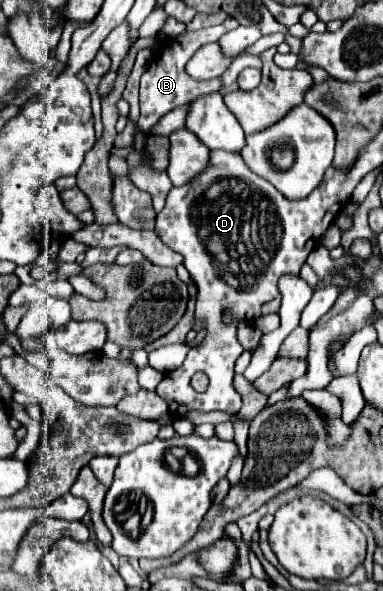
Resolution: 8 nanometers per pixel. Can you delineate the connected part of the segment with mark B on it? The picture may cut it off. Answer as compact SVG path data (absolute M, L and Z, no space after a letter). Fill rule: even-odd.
M227 18L223 24L219 26L211 26L211 28L203 28L197 32L183 32L179 36L175 36L173 40L169 40L157 54L157 60L153 60L153 66L147 68L147 72L141 76L141 116L137 126L147 132L153 124L159 122L161 116L165 116L167 112L171 112L177 106L189 104L195 98L199 98L199 94L207 94L207 92L219 92L221 90L221 78L213 78L213 80L193 80L187 72L185 72L185 64L189 62L189 58L195 54L195 50L199 50L199 46L207 44L207 42L217 42L225 32L237 28L239 22L235 18Z

